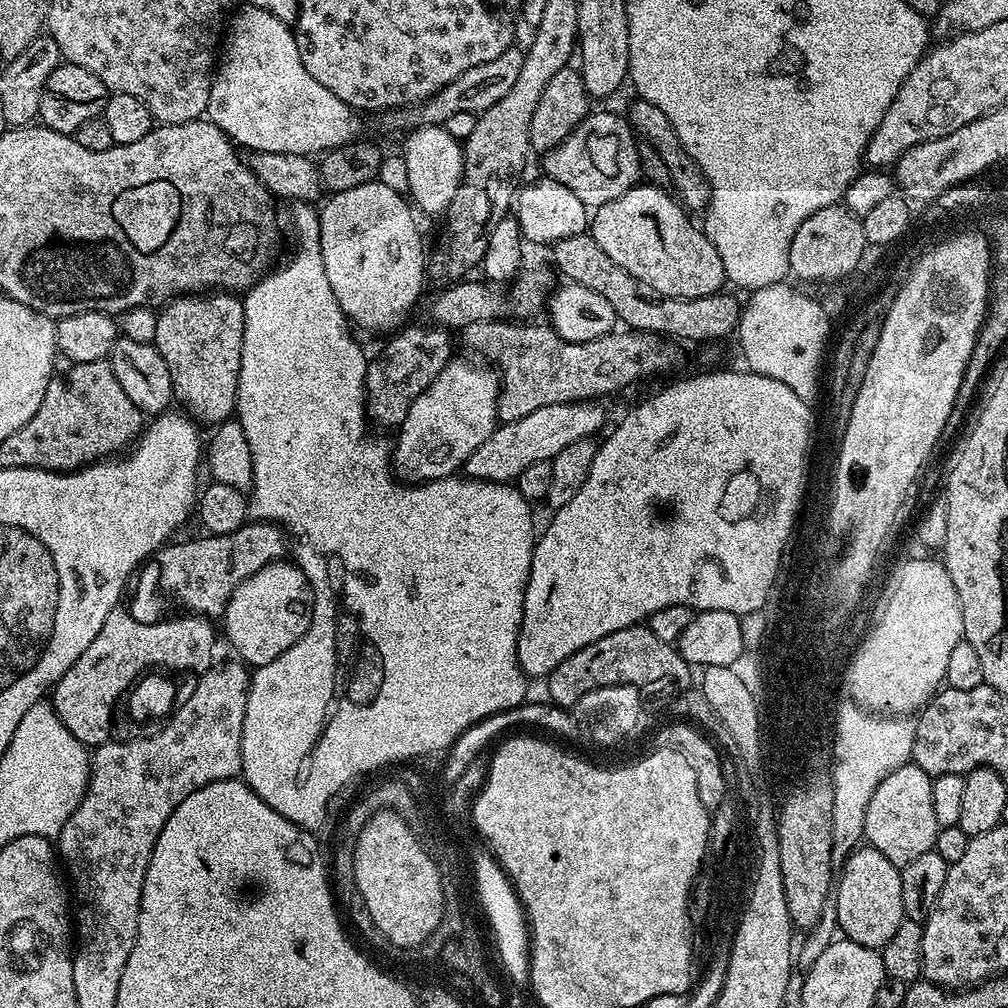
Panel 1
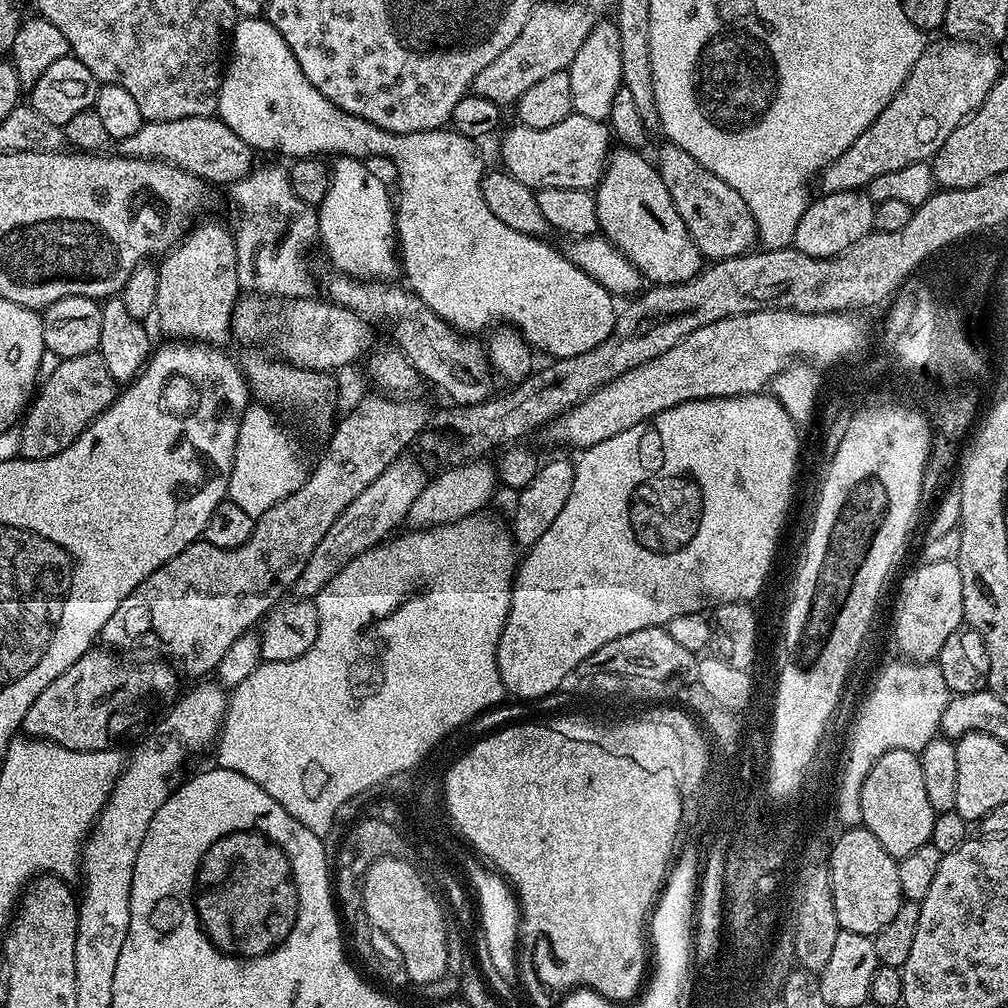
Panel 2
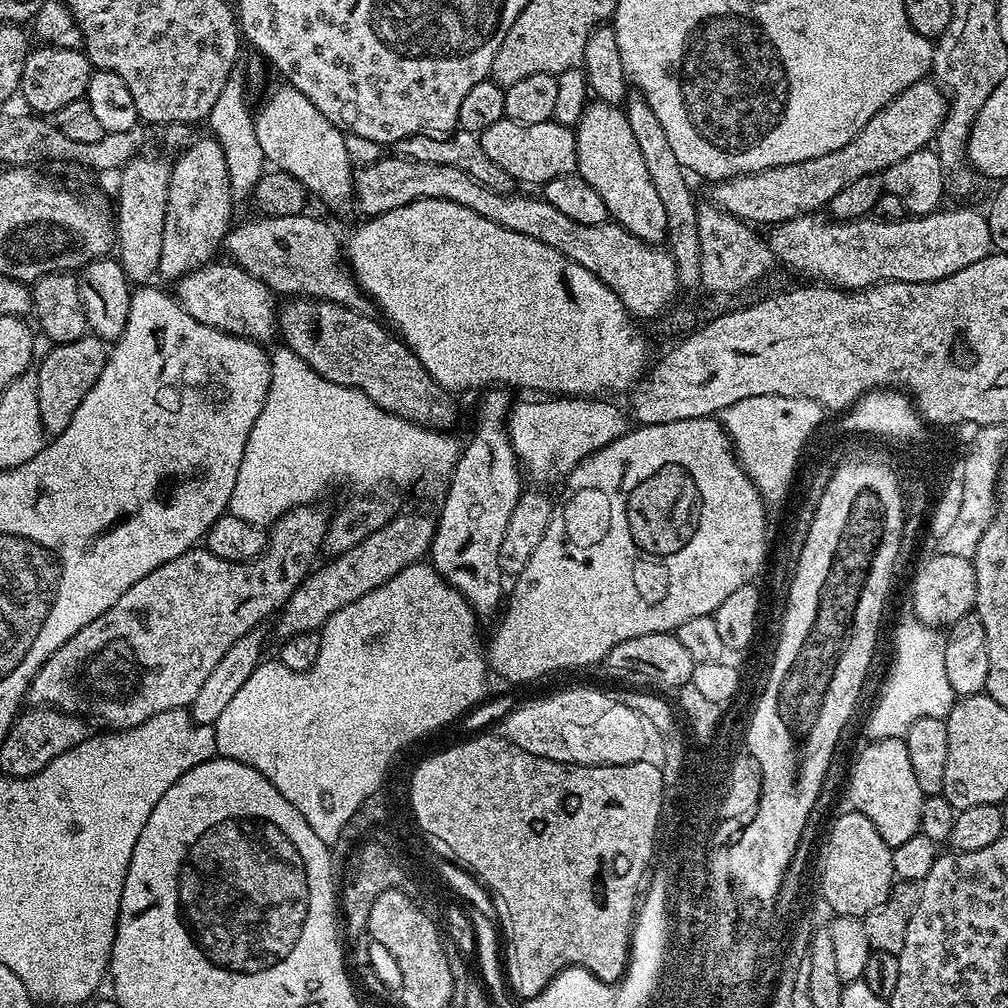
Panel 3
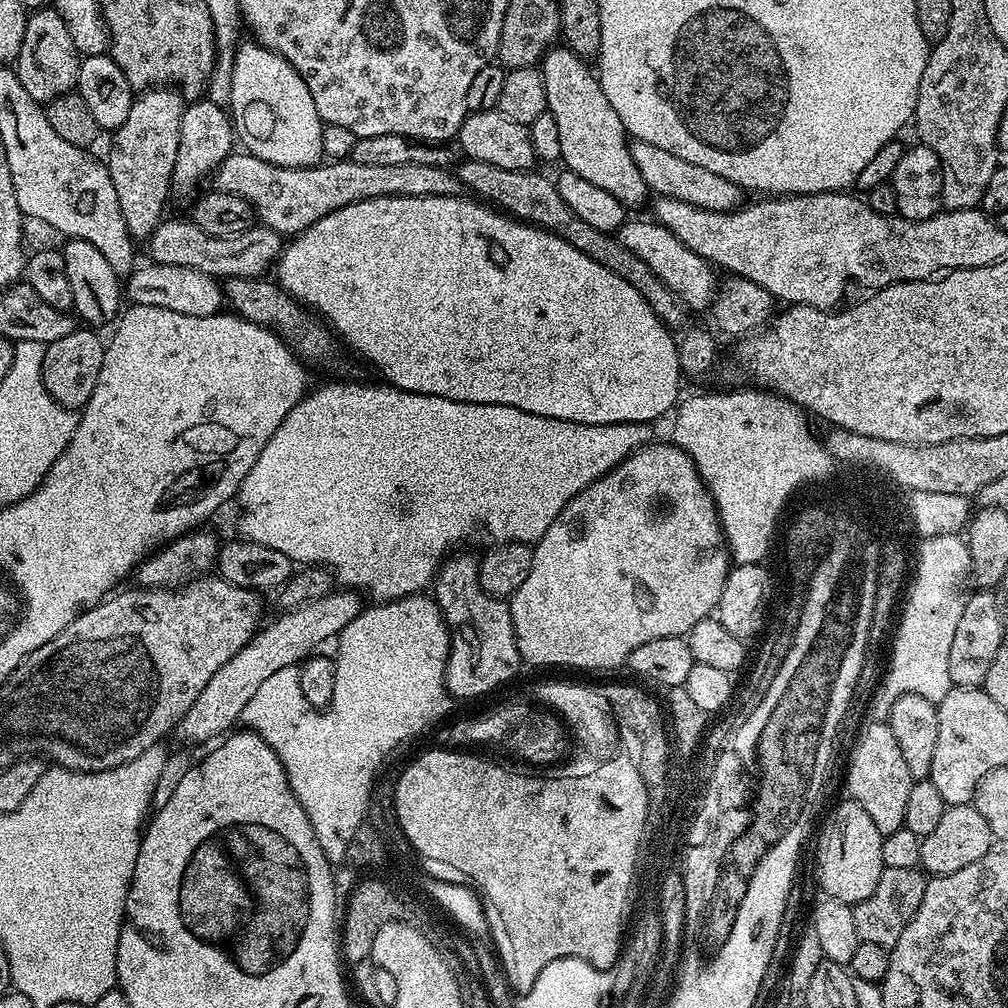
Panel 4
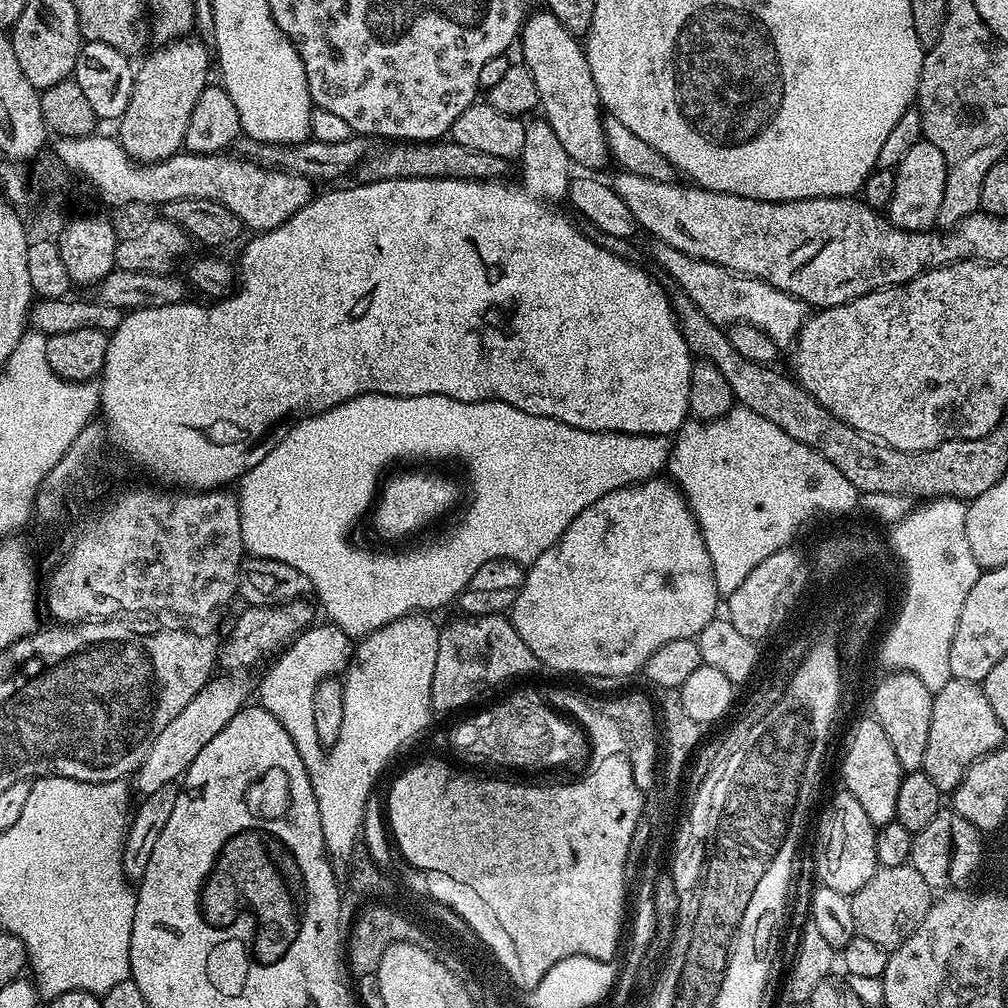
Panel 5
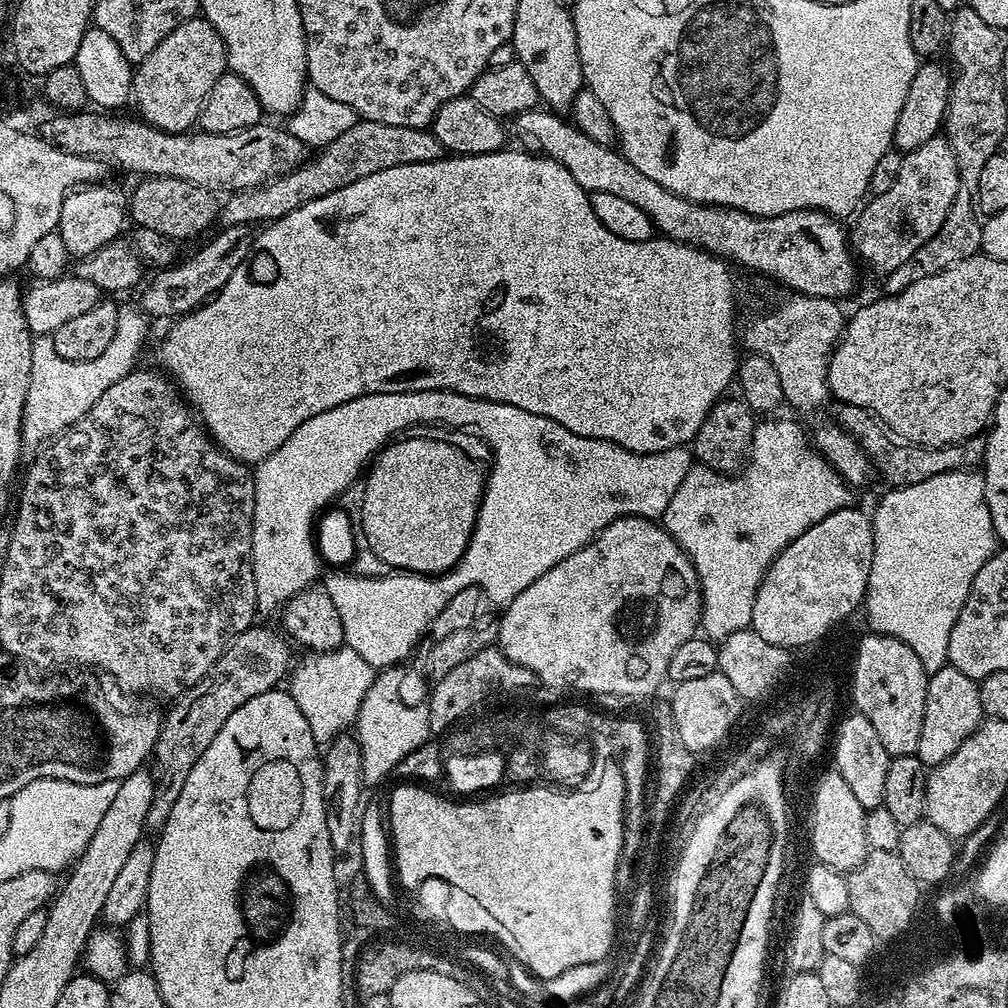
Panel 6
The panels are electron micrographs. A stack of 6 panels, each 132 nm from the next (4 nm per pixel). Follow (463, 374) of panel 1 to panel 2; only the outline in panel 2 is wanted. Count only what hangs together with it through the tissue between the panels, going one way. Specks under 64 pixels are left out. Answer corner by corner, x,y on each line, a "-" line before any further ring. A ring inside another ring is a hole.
405,454
390,462
390,466
386,466
386,470
382,470
382,474
378,474
378,478
374,478
374,482
370,482
370,486
366,486
366,490
362,490
362,494
358,494
358,498
354,498
354,502
346,506
346,510
342,510
342,514
338,514
334,526
326,530
322,542
318,542
318,547
314,549
314,554
310,554
306,570
298,574
291,590
295,599
312,600
323,590
326,582
334,578
334,574
338,574
358,554
391,537
396,530
394,528
405,521
414,498
422,494
430,479
429,473
424,473
423,466
415,464
410,457
411,455

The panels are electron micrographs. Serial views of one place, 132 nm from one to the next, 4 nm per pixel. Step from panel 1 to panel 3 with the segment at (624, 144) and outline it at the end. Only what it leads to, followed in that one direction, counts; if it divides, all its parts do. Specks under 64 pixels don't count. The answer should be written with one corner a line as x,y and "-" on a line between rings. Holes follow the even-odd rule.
507,118
494,122
494,126
486,126
486,130
478,133
482,142
482,150
493,162
498,162
506,174
512,176
513,181
524,184
536,184
543,186
554,178
570,176
576,172
576,133
571,127
558,124
554,119
546,122
534,122
533,124
519,124

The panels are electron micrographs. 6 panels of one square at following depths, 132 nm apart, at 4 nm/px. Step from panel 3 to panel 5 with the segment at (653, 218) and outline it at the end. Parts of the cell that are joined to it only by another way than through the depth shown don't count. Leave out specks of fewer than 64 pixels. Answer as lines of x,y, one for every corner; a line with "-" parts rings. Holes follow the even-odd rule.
547,10
533,11
524,21
524,27
518,37
518,49
522,55
522,63
534,74
534,86
538,86
538,98
540,99
539,111
543,119
547,120
550,130
554,130
554,138
557,144
562,146
565,157
576,164
581,164
584,170
600,170
604,163
609,163
608,147
604,137
602,123
602,105
598,86
594,86
594,74
590,74
590,62
585,45
577,37
572,35
554,14

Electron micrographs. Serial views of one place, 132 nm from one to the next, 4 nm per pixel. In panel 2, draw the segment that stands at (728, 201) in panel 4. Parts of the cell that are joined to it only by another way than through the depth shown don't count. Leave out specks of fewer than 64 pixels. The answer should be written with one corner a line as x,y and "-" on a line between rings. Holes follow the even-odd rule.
964,38
943,39
925,47
922,58
914,62
914,70
910,70
906,82
902,82
882,114
878,114
878,118
874,118
874,122
870,122
870,126
866,126
866,130
862,130
862,134
858,134
858,138
854,138
854,142
850,142
850,146
838,154
838,158
834,158
834,162
822,169
818,176
821,193
864,190
870,182
874,182
874,178
890,174
890,170
902,170
902,166
931,161
948,135
982,106
1002,75
999,58
990,49
979,48
976,45
979,43

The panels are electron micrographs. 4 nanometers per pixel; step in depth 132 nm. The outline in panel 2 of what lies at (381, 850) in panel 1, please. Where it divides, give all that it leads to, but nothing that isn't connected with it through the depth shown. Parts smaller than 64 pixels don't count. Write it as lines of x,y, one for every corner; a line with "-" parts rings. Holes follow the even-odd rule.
384,860
376,863
376,868
370,869
368,876
368,913
373,929
383,932
393,942
404,948
404,956
408,956
408,971
416,976
416,985
425,986
440,980
440,968
444,968
444,928
440,928
440,912
436,904
432,904
432,896
424,892
420,880
412,876
412,868
404,868
404,864

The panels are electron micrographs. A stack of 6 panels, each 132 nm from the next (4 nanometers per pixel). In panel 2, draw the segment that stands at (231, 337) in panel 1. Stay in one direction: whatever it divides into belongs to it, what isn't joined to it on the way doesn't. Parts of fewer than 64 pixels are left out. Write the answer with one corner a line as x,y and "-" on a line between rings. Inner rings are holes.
212,220
199,224
189,227
180,243
159,261
155,315
160,316
160,328
168,335
168,338
175,338
180,342
224,346
224,343
232,336
232,315
236,309
236,302
242,295
238,282
236,237
230,231
229,225
227,228
226,225
215,224

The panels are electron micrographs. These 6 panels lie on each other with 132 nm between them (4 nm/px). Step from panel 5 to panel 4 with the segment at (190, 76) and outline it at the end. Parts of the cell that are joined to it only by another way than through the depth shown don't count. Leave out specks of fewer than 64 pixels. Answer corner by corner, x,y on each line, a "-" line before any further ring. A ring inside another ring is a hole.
161,86
147,92
141,92
133,99
130,114
126,114
126,122
111,133
112,149
106,155
108,173
114,182
114,190
118,190
118,198
122,206
122,218
126,218
128,233
134,238
147,238
165,215
164,203
168,200
168,192
173,191
172,171
178,158
178,138
182,130
182,114
186,101
179,91
168,86

